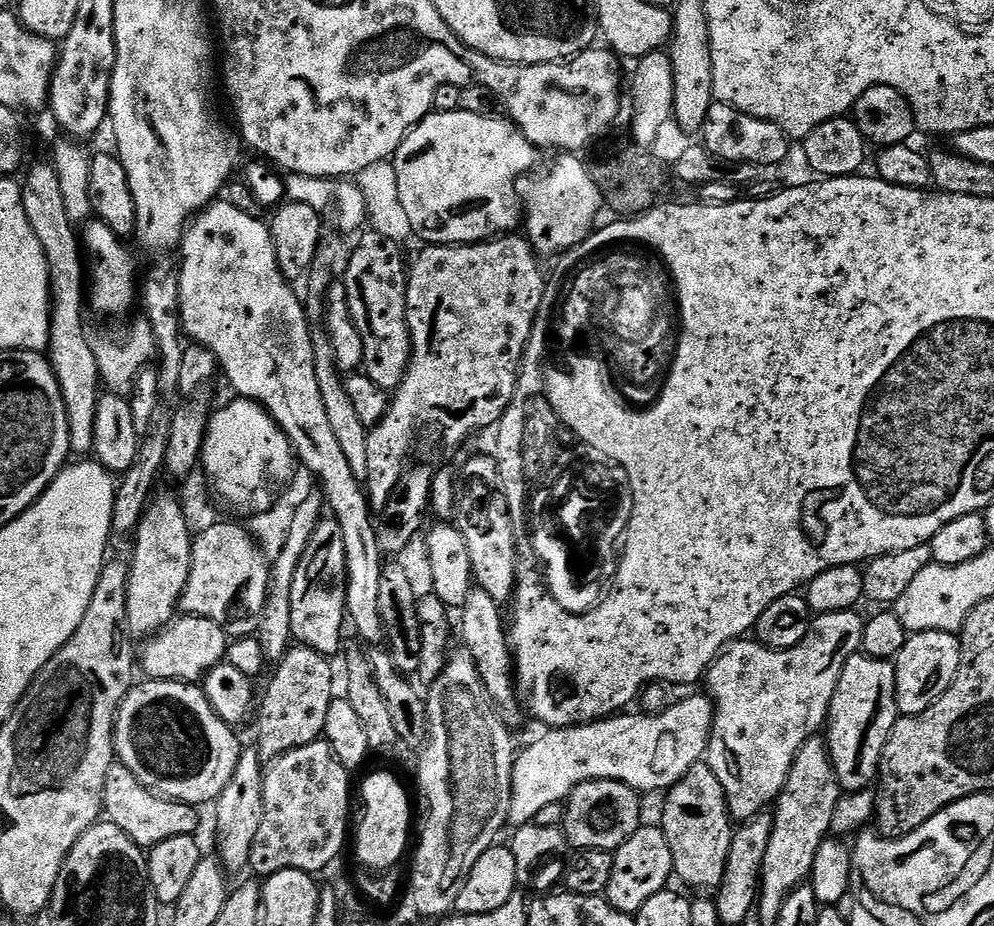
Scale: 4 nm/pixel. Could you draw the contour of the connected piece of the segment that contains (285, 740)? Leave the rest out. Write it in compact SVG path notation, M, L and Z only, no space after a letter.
M293 646L275 665L276 673L273 674L268 689L265 692L263 689L258 700L258 711L254 716L254 747L261 761L271 762L290 750L298 750L298 746L306 746L323 737L326 710L330 710L334 699L332 668L328 664L331 664L329 657L318 654L318 650Z

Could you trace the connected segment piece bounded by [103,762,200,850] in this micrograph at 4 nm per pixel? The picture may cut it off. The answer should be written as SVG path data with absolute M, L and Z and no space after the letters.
M113 762L106 773L106 790L104 791L103 815L107 823L118 826L122 834L126 834L142 849L158 846L158 842L166 842L166 838L182 838L196 836L196 827L200 824L200 816L191 804L183 804L181 800L167 800L149 788L144 788L130 770L119 762Z

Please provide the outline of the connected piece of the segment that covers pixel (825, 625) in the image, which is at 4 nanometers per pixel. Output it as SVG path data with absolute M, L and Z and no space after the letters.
M859 611L850 612L831 612L825 616L817 615L813 619L810 630L806 634L806 638L802 638L802 642L793 648L786 650L776 650L767 648L765 644L761 644L752 638L741 638L728 645L712 664L708 670L706 677L707 695L712 701L712 707L716 710L716 717L712 723L712 733L710 734L710 742L708 743L708 751L706 753L706 763L714 770L714 774L718 774L718 782L722 782L722 790L726 794L726 802L728 803L728 815L733 821L743 822L754 818L754 814L765 811L769 806L775 805L776 800L780 796L780 792L786 786L786 778L790 774L790 766L794 762L794 758L798 754L798 750L802 750L802 746L810 737L817 735L825 727L828 718L828 707L834 698L834 690L838 686L838 678L842 674L842 666L846 666L846 662L852 656L857 655L861 651L860 643L862 642L862 634L864 633L865 617L859 616Z

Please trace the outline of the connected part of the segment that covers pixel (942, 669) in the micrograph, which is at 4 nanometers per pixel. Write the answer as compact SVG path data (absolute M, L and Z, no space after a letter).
M913 632L908 641L902 646L900 653L894 657L896 665L896 710L900 716L917 716L942 694L946 694L948 687L960 669L960 638L954 632Z

